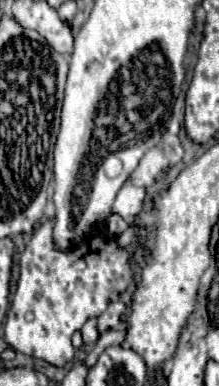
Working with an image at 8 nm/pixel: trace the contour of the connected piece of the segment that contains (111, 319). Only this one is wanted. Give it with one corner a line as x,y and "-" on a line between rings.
111,302
107,306
107,310
99,316
99,324
97,324
97,330
99,332
105,332
105,330
111,330
111,328
117,328
121,324
121,318
125,314
125,304
123,302

